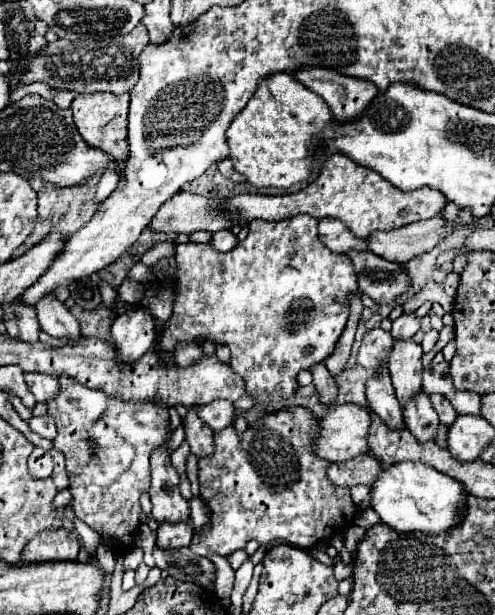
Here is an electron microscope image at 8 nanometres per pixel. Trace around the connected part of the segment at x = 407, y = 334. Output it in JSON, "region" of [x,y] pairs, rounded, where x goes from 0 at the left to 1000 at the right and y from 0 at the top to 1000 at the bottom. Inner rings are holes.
{"region":[[[836,509],[828,512],[808,512],[796,525],[792,525],[792,535],[788,535],[788,545],[792,551],[828,551],[840,538],[848,535],[848,522],[836,515]]]}

